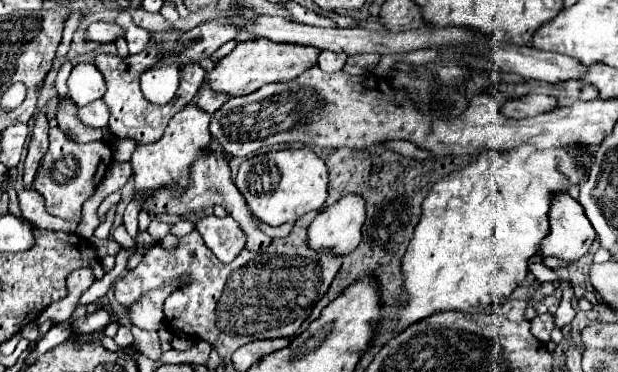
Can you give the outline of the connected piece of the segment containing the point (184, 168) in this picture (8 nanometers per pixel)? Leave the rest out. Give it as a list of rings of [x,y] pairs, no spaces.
[[[187,105],[181,113],[177,113],[163,137],[157,143],[149,143],[149,145],[139,145],[131,157],[131,167],[133,167],[133,175],[135,175],[135,191],[133,191],[133,199],[125,209],[125,217],[123,223],[129,231],[131,237],[137,237],[139,229],[137,229],[137,213],[143,205],[145,199],[149,199],[153,193],[157,193],[159,189],[167,189],[171,193],[175,193],[175,197],[179,193],[183,193],[183,189],[187,189],[189,185],[189,173],[191,173],[191,165],[193,161],[199,159],[199,155],[211,151],[211,133],[209,133],[209,117],[205,111],[197,109],[195,105]]]

